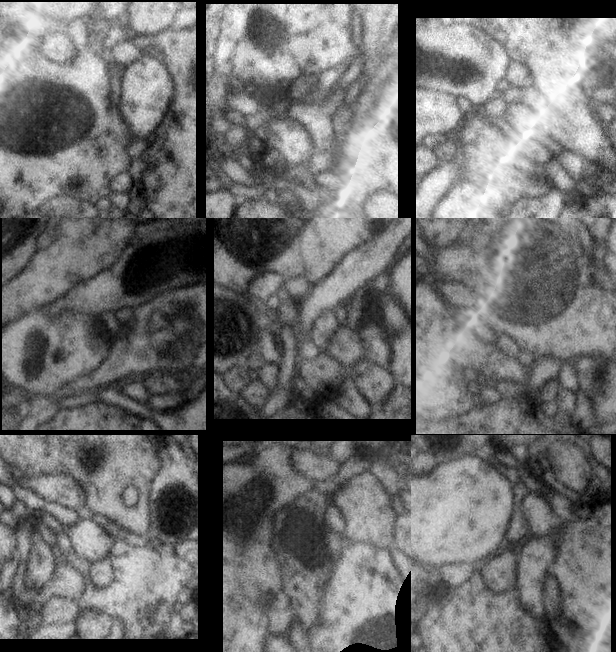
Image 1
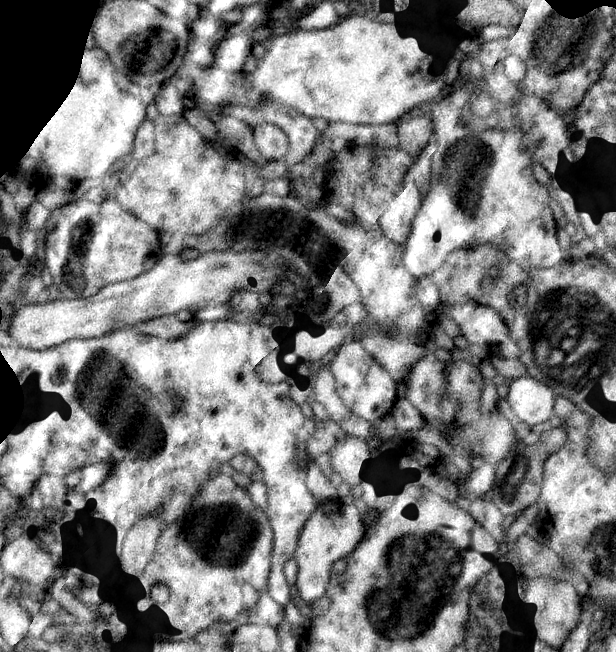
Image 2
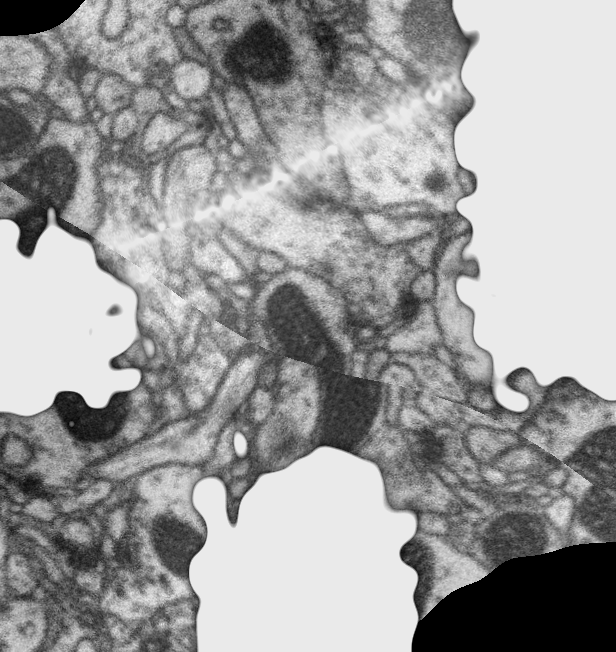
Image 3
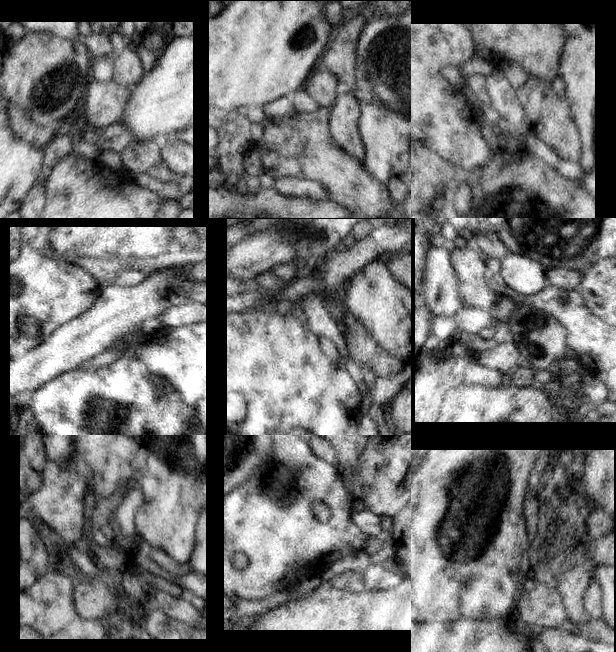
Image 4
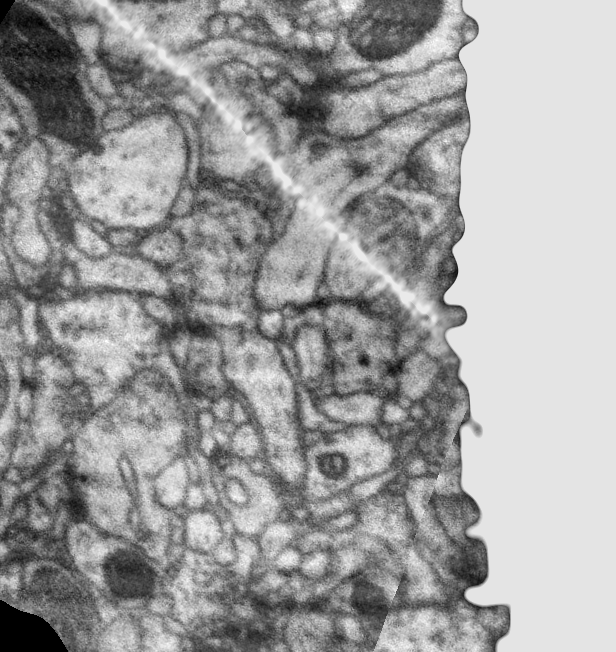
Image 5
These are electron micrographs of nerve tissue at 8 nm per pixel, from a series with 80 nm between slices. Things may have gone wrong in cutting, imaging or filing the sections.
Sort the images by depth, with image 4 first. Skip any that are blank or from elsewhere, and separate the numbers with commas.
4, 2, 3, 1, 5

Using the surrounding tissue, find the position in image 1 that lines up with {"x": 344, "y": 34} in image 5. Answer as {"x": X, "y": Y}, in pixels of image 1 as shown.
{"x": 240, "y": 400}

